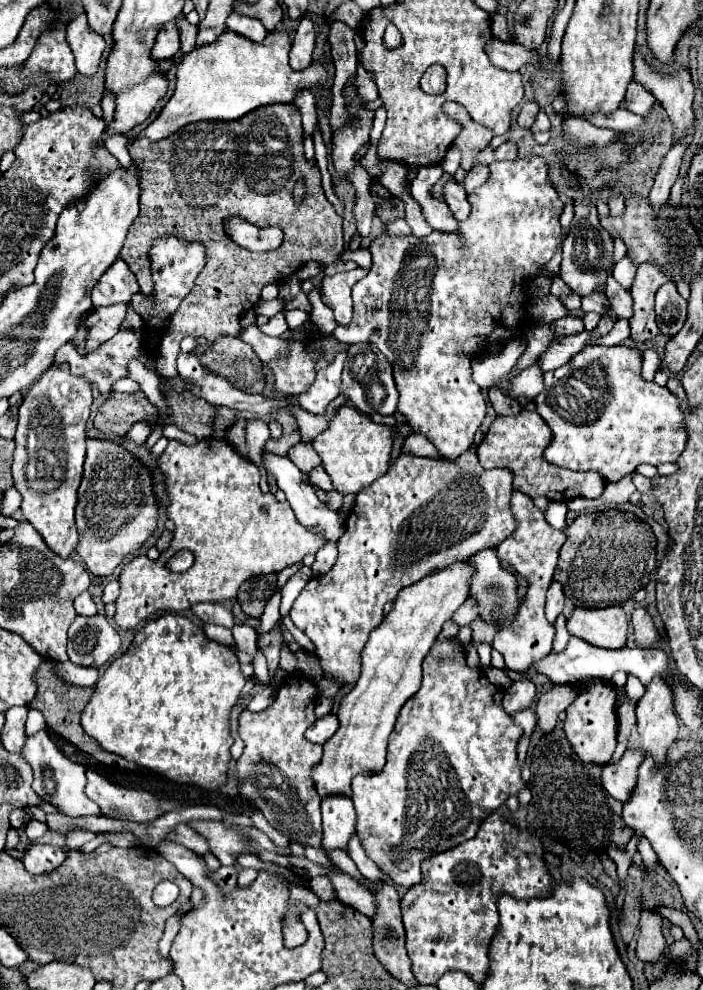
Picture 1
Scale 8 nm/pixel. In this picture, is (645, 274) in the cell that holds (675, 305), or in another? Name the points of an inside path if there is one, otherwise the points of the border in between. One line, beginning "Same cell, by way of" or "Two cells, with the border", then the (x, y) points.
Two cells, with the border (659, 334), (654, 309), (655, 294), (663, 284), (669, 283)

